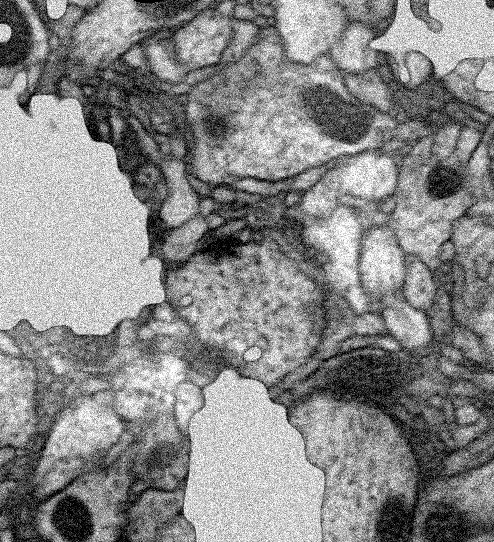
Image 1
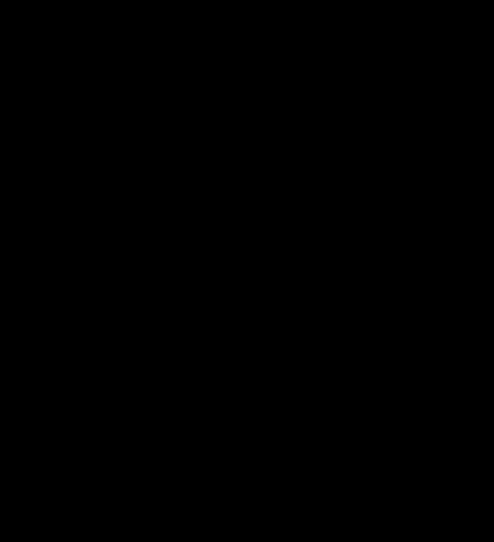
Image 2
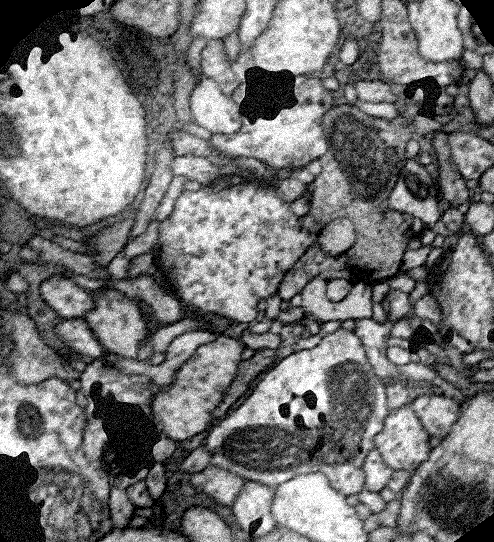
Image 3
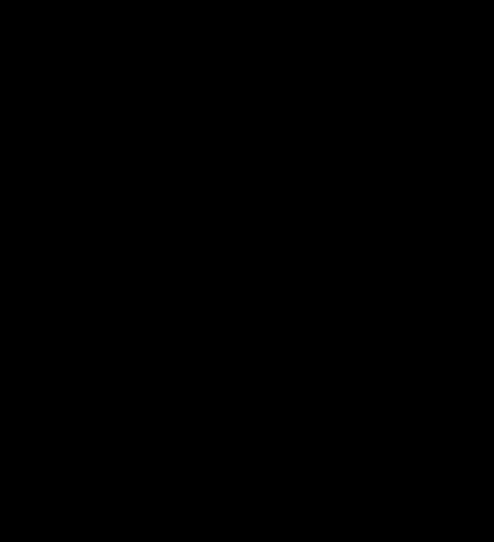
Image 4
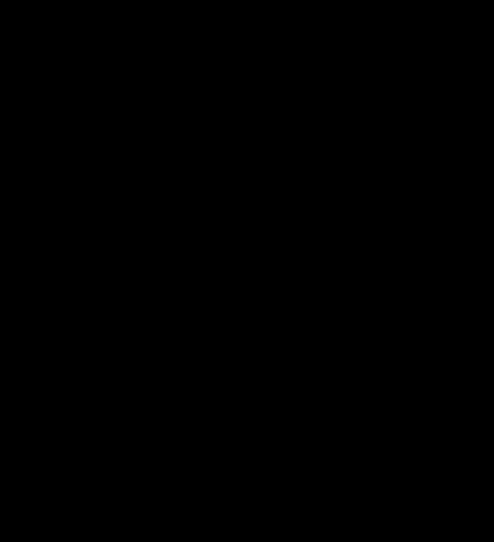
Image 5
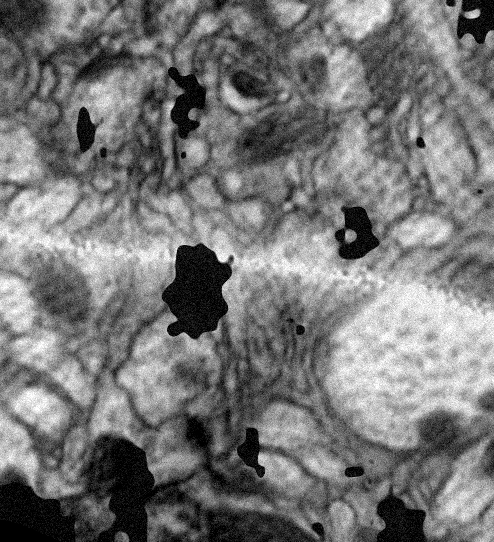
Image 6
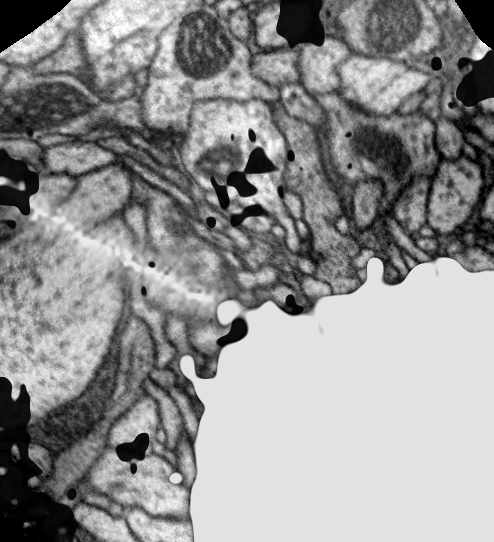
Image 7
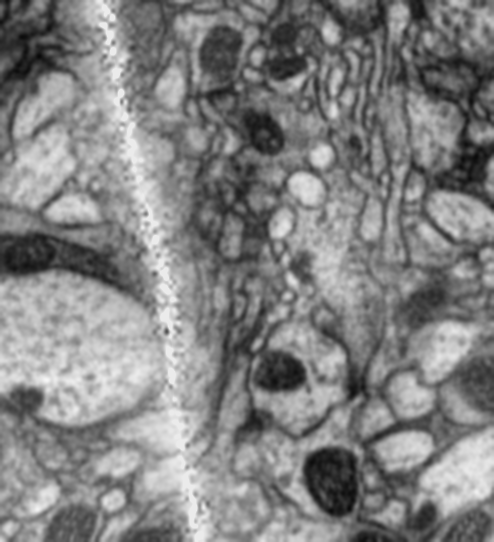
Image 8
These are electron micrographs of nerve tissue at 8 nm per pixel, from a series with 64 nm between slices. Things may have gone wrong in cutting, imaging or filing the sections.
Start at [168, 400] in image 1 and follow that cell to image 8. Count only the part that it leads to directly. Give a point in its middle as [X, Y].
[173, 83]

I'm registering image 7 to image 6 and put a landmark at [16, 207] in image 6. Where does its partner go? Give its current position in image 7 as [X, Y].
[472, 170]

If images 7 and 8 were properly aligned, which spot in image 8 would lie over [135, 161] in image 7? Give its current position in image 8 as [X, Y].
[208, 417]

